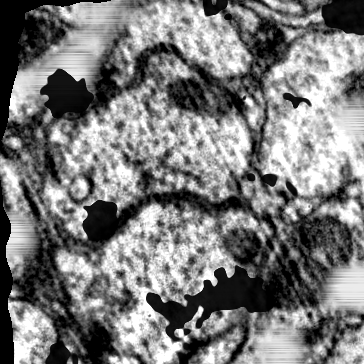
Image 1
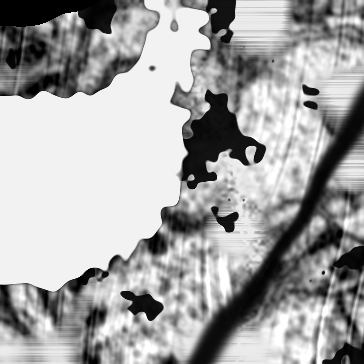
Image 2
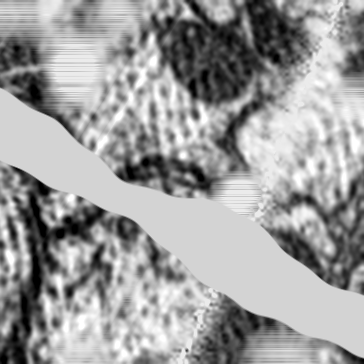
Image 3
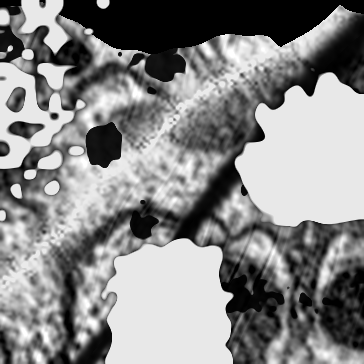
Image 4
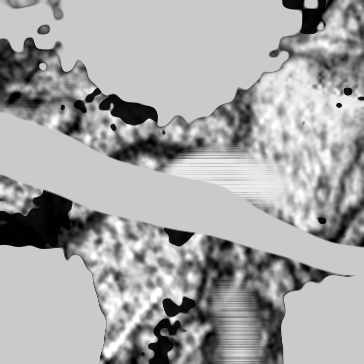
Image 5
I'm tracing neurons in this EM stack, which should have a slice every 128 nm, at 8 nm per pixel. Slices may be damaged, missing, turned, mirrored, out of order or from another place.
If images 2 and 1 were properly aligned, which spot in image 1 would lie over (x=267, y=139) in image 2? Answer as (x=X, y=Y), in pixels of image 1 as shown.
(x=297, y=137)

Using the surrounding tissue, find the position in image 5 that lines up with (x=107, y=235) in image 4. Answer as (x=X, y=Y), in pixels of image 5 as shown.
(x=101, y=221)

